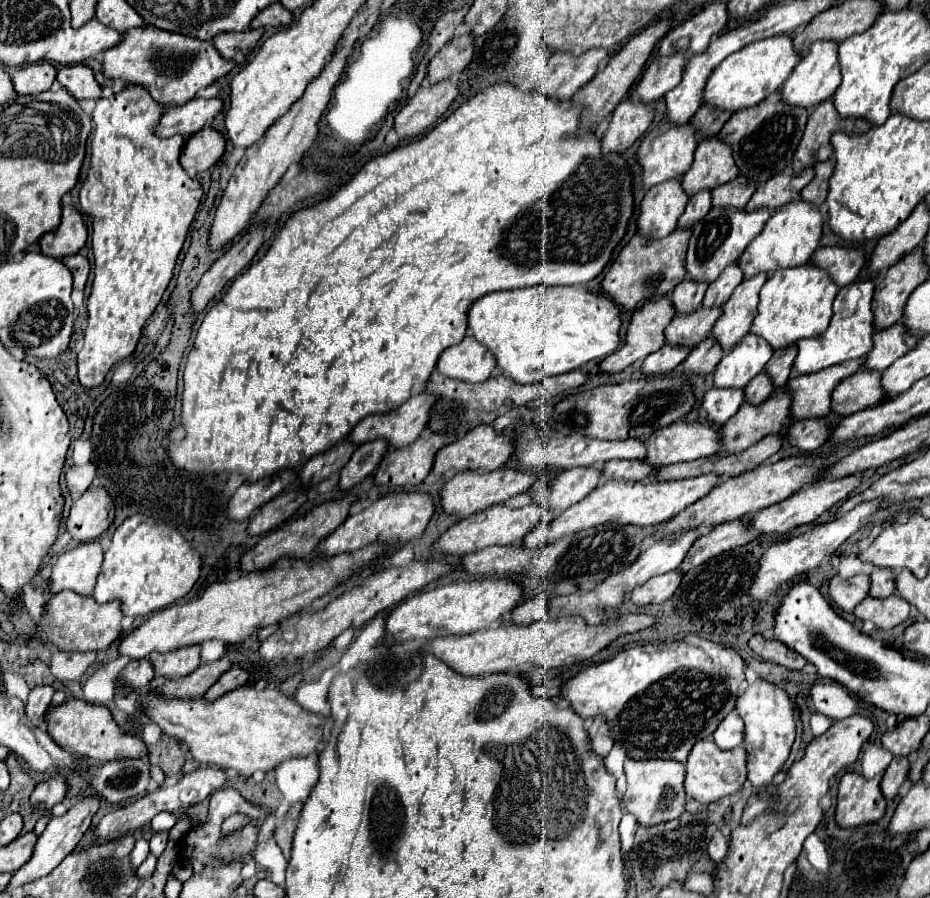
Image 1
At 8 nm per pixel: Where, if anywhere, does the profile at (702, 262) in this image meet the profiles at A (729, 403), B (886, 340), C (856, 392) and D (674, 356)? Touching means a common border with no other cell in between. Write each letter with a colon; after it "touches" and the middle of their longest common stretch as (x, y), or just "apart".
A: apart
B: apart
C: apart
D: apart

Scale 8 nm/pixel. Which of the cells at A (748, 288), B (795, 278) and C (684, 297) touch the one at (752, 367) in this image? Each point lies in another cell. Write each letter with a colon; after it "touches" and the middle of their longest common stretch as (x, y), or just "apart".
A: touches (737, 342)
B: touches (763, 339)
C: apart

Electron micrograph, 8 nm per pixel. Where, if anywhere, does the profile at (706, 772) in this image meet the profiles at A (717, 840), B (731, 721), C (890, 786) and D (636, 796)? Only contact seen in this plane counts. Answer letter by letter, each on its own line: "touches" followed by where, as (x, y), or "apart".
A: apart
B: touches (720, 747)
C: apart
D: touches (683, 781)

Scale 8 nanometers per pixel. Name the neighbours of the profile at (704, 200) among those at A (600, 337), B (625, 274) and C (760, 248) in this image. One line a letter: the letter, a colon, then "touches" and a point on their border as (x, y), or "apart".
A: apart
B: touches (684, 227)
C: apart

